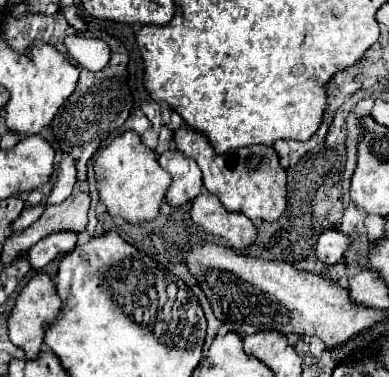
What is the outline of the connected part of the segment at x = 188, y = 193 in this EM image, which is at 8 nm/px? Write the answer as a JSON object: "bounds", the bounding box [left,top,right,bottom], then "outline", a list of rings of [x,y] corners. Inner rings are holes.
{"bounds":[158,150,202,206],"outline":[[[168,150],[158,162],[172,176],[172,186],[166,192],[166,202],[170,206],[192,202],[202,192],[202,172],[194,160],[182,156],[178,150]]]}

